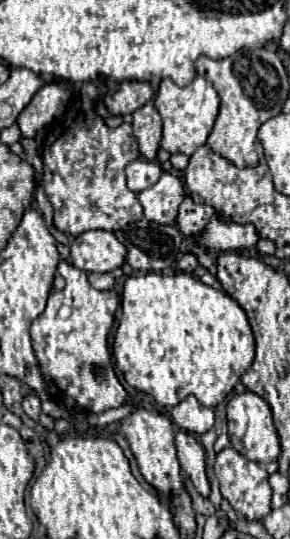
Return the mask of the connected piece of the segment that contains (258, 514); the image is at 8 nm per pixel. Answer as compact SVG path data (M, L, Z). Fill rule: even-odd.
M228 447L218 453L216 465L214 465L216 477L220 481L220 491L222 497L230 501L236 513L240 513L246 521L262 521L270 513L270 499L272 499L272 489L268 485L268 473L262 465L244 459L236 449Z

